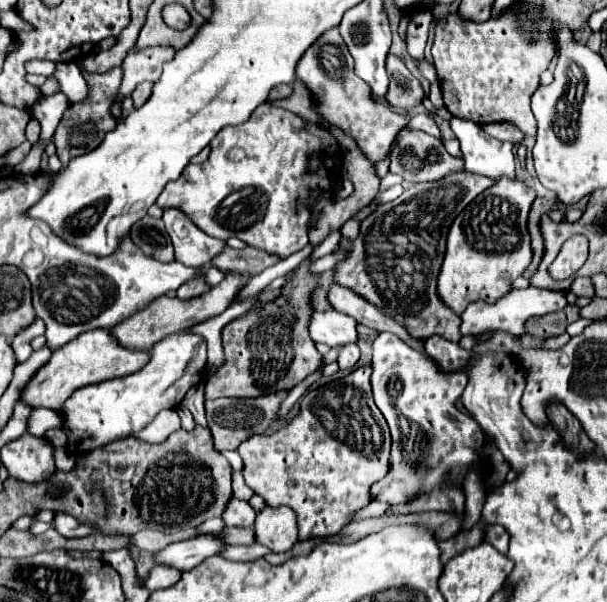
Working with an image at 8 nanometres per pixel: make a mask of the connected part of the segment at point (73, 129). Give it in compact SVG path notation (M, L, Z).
M113 67L111 71L103 73L103 75L87 75L85 77L87 85L89 85L89 97L81 103L69 105L69 109L65 111L57 131L55 131L55 147L57 147L57 155L63 163L63 167L67 167L67 163L73 157L85 155L87 151L93 151L95 147L99 147L99 143L105 139L105 135L109 131L115 129L117 121L111 117L111 105L117 97L117 89L121 85L121 67Z

